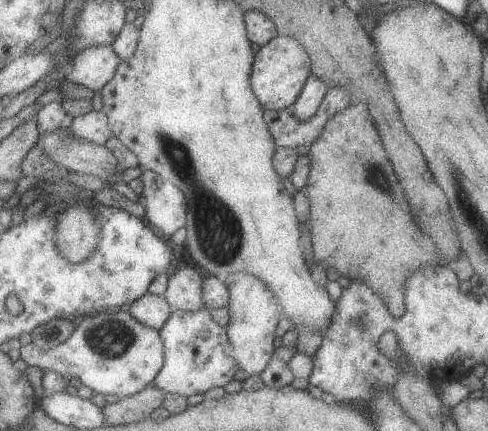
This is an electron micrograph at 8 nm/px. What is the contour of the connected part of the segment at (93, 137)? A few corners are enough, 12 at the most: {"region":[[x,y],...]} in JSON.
{"region":[[103,110],[75,117],[69,132],[107,145],[114,137]]}

